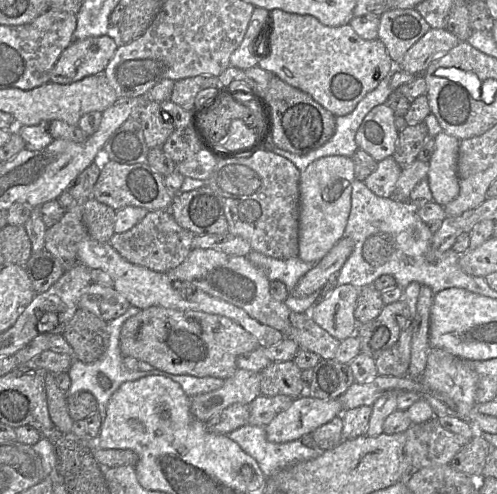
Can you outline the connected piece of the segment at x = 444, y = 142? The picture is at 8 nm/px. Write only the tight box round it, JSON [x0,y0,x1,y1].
[427,131,460,207]

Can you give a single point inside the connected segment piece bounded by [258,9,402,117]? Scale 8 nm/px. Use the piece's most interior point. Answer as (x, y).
(334, 65)

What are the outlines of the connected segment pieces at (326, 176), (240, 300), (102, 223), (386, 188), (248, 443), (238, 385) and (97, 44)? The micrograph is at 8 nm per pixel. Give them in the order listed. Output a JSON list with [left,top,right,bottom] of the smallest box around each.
[[298,156,354,263],[166,248,292,337],[83,197,116,242],[363,156,402,198],[227,423,324,478],[190,369,260,423],[50,32,120,84]]

